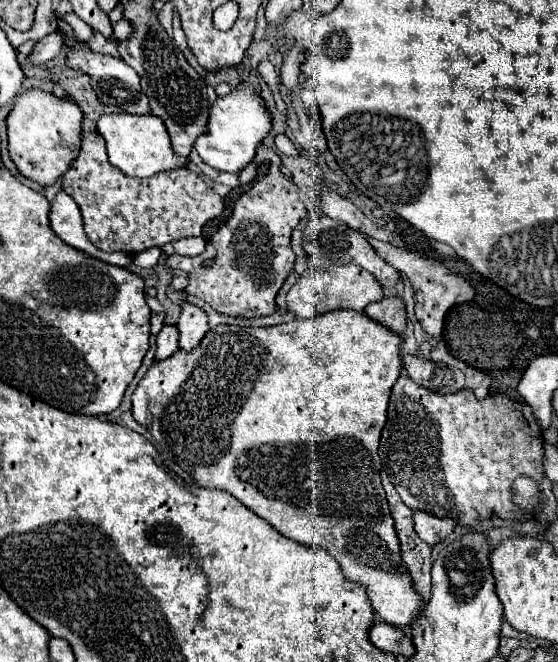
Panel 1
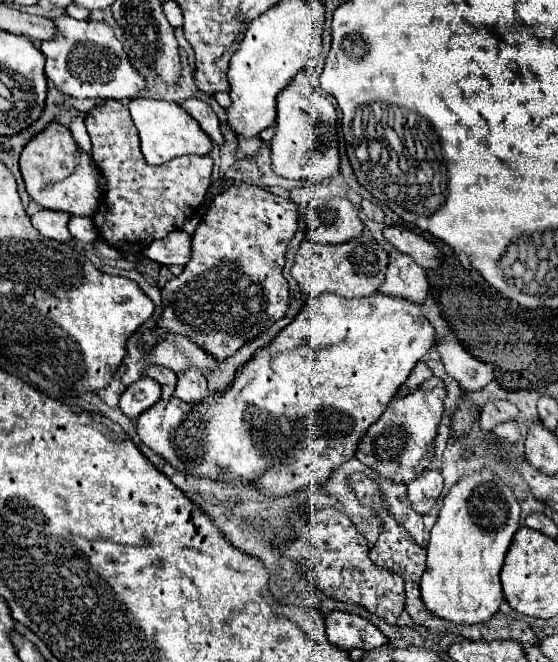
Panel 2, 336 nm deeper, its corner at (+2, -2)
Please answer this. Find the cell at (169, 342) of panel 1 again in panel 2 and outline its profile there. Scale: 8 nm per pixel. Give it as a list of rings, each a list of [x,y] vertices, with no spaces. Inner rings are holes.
[[[143,376],[121,394],[119,408],[127,416],[135,418],[135,416],[145,412],[149,406],[153,406],[159,400],[161,400],[161,386],[157,382],[153,382],[153,378]]]

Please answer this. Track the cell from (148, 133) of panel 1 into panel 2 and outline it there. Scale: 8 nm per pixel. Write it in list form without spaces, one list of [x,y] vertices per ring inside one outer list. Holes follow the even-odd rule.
[[[135,98],[127,104],[127,108],[137,126],[139,140],[141,140],[141,152],[143,152],[147,164],[163,164],[163,162],[169,162],[177,156],[185,156],[185,154],[205,156],[213,148],[209,136],[201,130],[201,126],[187,112],[183,112],[177,106],[177,102]]]

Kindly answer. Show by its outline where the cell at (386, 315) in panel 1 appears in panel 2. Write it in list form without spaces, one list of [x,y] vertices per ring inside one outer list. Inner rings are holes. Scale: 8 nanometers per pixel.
[[[391,250],[385,282],[379,286],[377,292],[421,304],[427,296],[427,288],[429,284],[425,270],[419,264],[415,264],[411,256],[405,256],[399,250]]]

